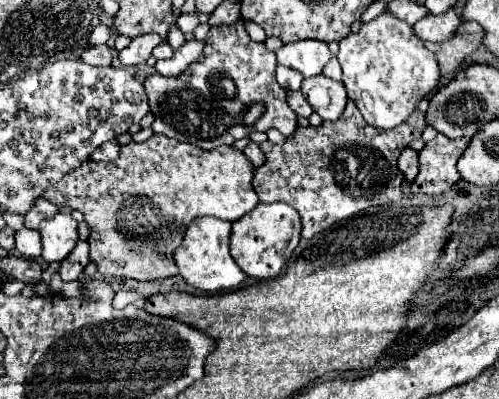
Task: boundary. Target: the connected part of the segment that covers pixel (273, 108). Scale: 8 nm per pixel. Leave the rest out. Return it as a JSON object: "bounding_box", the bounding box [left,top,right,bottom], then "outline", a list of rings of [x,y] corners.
{"bounding_box":[144,18,298,150],"outline":[[[238,18],[234,24],[212,26],[204,44],[204,62],[190,64],[178,76],[166,78],[160,74],[150,74],[144,80],[150,110],[156,116],[152,124],[154,134],[164,134],[168,138],[188,142],[204,150],[212,150],[224,144],[232,146],[236,140],[246,138],[250,132],[256,132],[256,130],[266,132],[270,128],[276,128],[284,136],[292,136],[298,128],[298,116],[286,104],[286,90],[280,88],[274,78],[276,66],[278,66],[276,54],[266,50],[262,42],[254,42],[248,36],[242,18]]]}

